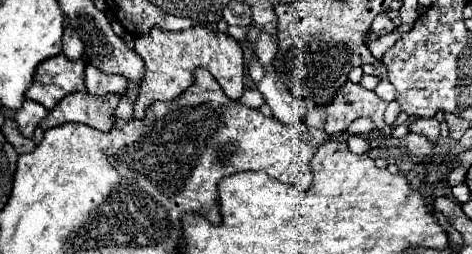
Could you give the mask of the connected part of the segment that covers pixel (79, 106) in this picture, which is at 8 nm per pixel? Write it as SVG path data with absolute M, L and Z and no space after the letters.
M71 93L55 109L47 113L47 119L39 123L41 129L51 129L63 123L83 123L99 131L111 131L115 117L113 111L119 103L119 95L89 95L89 93Z

